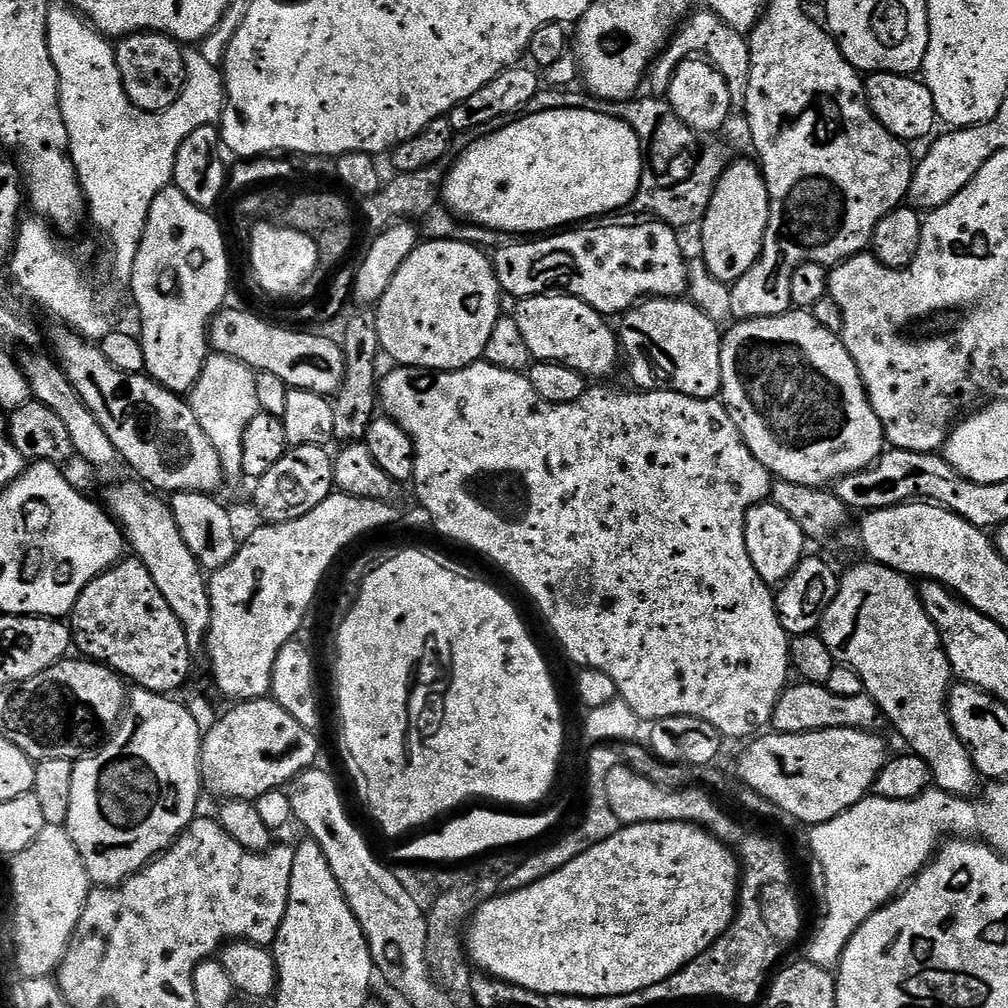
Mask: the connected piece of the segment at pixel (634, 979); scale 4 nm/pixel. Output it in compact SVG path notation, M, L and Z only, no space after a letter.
M646 822L645 824L626 824L617 832L605 835L597 844L580 850L576 857L566 862L549 876L526 886L524 889L489 895L472 914L466 928L466 949L469 961L481 973L487 973L496 980L504 980L518 988L536 992L542 996L625 996L634 994L646 986L654 986L670 974L682 970L694 958L698 958L732 924L736 917L736 905L742 883L742 865L733 849L728 848L723 839L700 828L697 824L686 822Z

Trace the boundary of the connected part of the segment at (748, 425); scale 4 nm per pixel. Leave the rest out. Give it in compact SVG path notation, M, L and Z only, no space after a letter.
M789 310L781 316L758 316L755 320L741 320L731 325L729 332L723 333L720 341L720 357L722 358L722 403L727 408L730 418L734 418L734 426L742 434L746 446L750 446L750 454L766 466L766 470L772 473L776 480L794 482L798 486L810 486L811 488L823 488L835 485L846 474L861 472L863 468L869 468L875 464L880 453L885 451L884 427L874 414L874 406L868 401L868 392L864 389L862 374L850 354L846 350L843 339L837 333L826 330L821 324L816 323L811 311Z

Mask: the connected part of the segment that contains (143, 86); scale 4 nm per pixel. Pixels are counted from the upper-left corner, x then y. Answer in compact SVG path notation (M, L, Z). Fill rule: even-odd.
M134 32L123 37L115 49L118 74L134 106L144 112L161 112L166 110L166 106L174 106L174 102L178 102L178 94L182 94L184 89L186 66L185 49L177 41L162 32Z

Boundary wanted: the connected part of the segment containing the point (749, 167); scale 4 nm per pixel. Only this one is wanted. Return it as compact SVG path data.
M733 159L721 174L713 197L710 198L709 208L698 228L700 248L704 251L701 252L702 259L710 274L714 274L718 282L729 286L735 284L738 278L742 278L742 274L746 274L746 270L754 266L764 248L764 235L768 229L768 187L759 163L749 160Z

